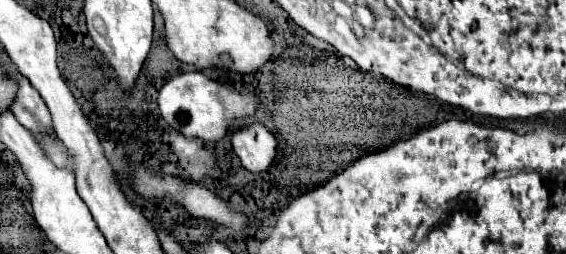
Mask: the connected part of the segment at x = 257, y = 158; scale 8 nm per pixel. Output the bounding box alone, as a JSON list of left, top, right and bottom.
[231,121,277,173]

